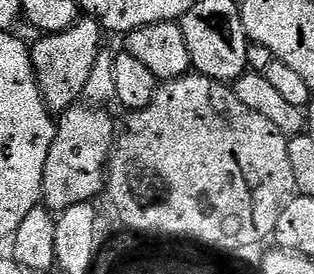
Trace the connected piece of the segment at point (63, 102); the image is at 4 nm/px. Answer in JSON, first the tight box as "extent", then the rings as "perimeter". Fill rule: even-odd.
{"extent":[31,19,102,115],"perimeter":[[[81,19],[74,27],[61,33],[49,33],[41,36],[40,42],[31,46],[32,66],[36,72],[36,82],[44,96],[49,110],[59,115],[70,106],[77,104],[84,97],[86,79],[90,79],[90,70],[94,67],[94,59],[98,59],[98,51],[102,47],[100,41],[102,26],[91,19]]]}

